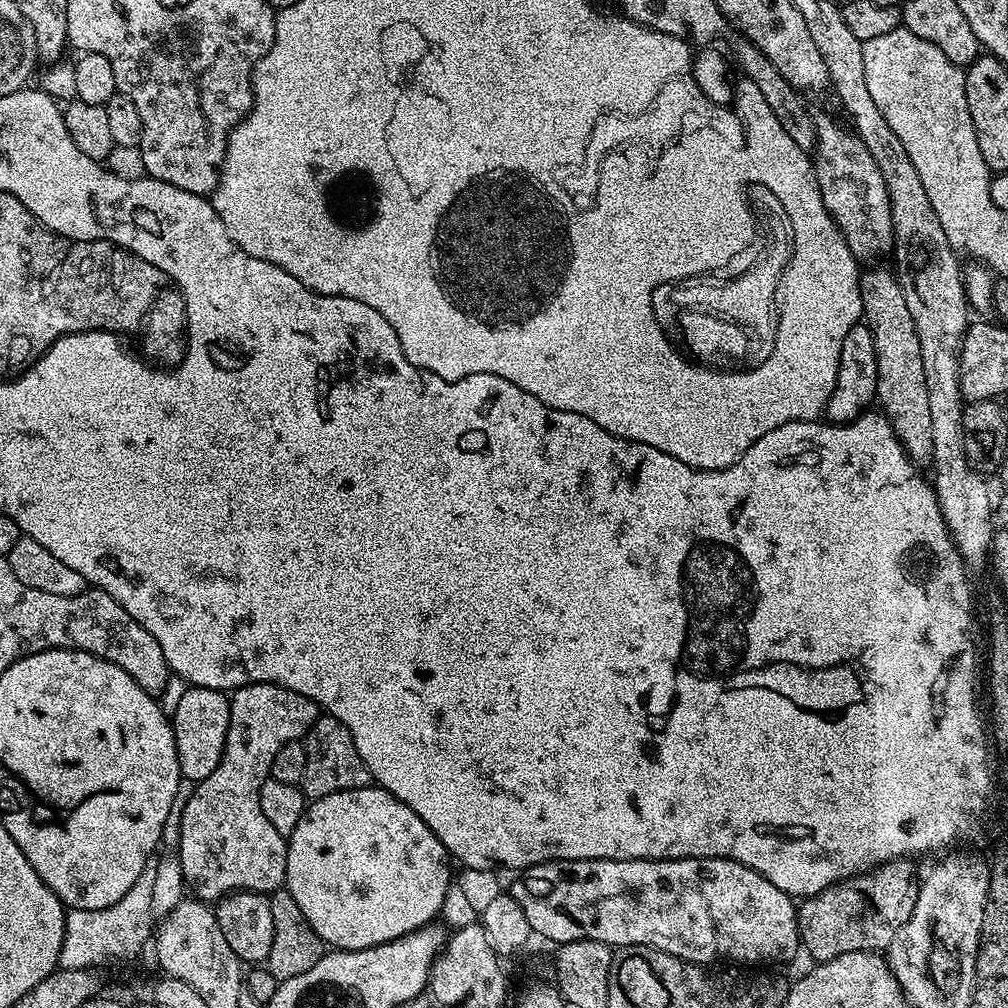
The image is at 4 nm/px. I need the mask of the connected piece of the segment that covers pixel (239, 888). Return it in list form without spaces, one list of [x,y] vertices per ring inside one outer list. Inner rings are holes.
[[[244,684],[241,688],[237,688],[231,693],[228,705],[230,706],[230,726],[226,730],[226,746],[224,747],[222,758],[218,762],[214,774],[210,774],[210,778],[201,780],[196,784],[194,794],[190,794],[190,802],[186,802],[186,806],[182,810],[182,822],[180,823],[178,855],[180,865],[184,871],[184,883],[190,889],[191,895],[195,899],[205,902],[219,902],[225,896],[234,892],[262,892],[271,894],[285,887],[284,875],[286,874],[288,842],[282,834],[278,834],[278,830],[274,830],[274,826],[270,826],[270,822],[266,822],[266,814],[262,814],[262,806],[258,806],[258,794],[265,782],[270,779],[268,771],[270,770],[270,762],[274,762],[274,754],[278,754],[278,750],[282,750],[282,746],[286,746],[286,742],[294,742],[307,736],[308,729],[322,715],[320,705],[315,704],[309,696],[298,694],[294,690],[282,687],[281,684]]]

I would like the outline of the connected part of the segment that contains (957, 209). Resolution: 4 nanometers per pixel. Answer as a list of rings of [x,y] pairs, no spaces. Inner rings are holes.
[[[903,26],[890,34],[863,41],[863,46],[862,59],[866,64],[866,87],[870,90],[870,98],[874,98],[878,110],[882,110],[882,118],[890,122],[890,130],[902,138],[902,146],[906,146],[906,154],[910,154],[910,162],[914,162],[914,170],[918,170],[922,186],[926,186],[930,206],[934,206],[934,214],[938,214],[938,222],[942,222],[942,230],[950,246],[968,244],[968,248],[976,248],[976,252],[984,252],[984,256],[988,256],[988,252],[992,252],[992,240],[1004,232],[1004,216],[1000,216],[1002,209],[994,206],[990,198],[992,176],[986,162],[982,162],[982,150],[978,150],[970,106],[966,106],[965,69],[950,62],[938,46],[930,46],[930,42],[918,38],[918,34],[910,34]]]

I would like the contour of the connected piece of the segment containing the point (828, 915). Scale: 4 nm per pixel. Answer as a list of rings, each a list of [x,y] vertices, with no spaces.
[[[908,858],[890,860],[858,876],[850,876],[847,880],[838,880],[829,888],[823,888],[817,896],[807,897],[799,905],[800,943],[803,951],[813,956],[813,961],[833,960],[842,954],[855,952],[883,953],[894,942],[894,934],[906,926],[910,914],[914,914],[918,872],[912,869],[913,861]]]

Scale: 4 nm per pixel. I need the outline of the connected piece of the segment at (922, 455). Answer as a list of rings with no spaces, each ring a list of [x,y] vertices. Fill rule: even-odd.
[[[872,266],[860,275],[860,297],[863,304],[863,319],[874,334],[875,354],[878,361],[877,403],[891,422],[900,443],[916,462],[931,457],[932,419],[930,401],[926,388],[926,376],[922,365],[921,343],[906,304],[903,285],[884,268]]]

